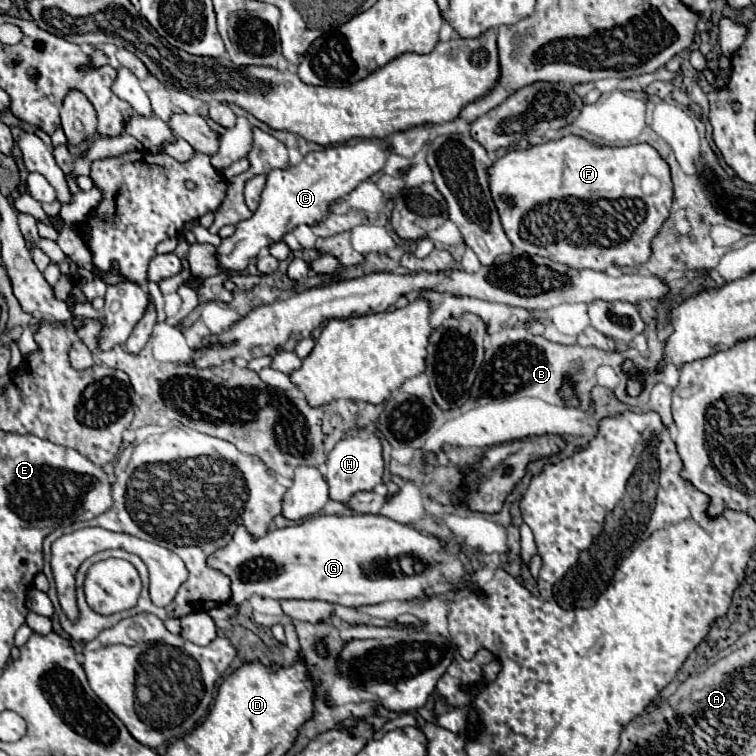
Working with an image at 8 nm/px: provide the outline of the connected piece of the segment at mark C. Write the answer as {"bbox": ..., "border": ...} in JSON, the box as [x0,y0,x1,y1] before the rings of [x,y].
{"bbox":[218,139,390,271],"border":[[[364,139],[350,145],[310,151],[300,165],[292,165],[288,169],[274,169],[268,175],[258,211],[250,219],[238,223],[236,233],[220,243],[218,259],[222,269],[242,271],[246,269],[248,261],[260,253],[260,249],[280,241],[284,233],[290,233],[302,223],[320,223],[326,217],[328,207],[338,197],[350,193],[358,183],[378,173],[386,165],[388,155],[390,149],[384,145],[384,139]]]}

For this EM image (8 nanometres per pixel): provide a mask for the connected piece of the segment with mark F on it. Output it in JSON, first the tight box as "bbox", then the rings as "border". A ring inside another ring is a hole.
{"bbox":[488,135,672,271],"border":[[[566,135],[524,151],[510,151],[488,173],[492,199],[512,245],[528,255],[548,257],[574,269],[606,271],[612,265],[636,267],[646,263],[652,253],[652,239],[660,233],[672,207],[670,167],[648,143],[598,147],[584,137]]]}

